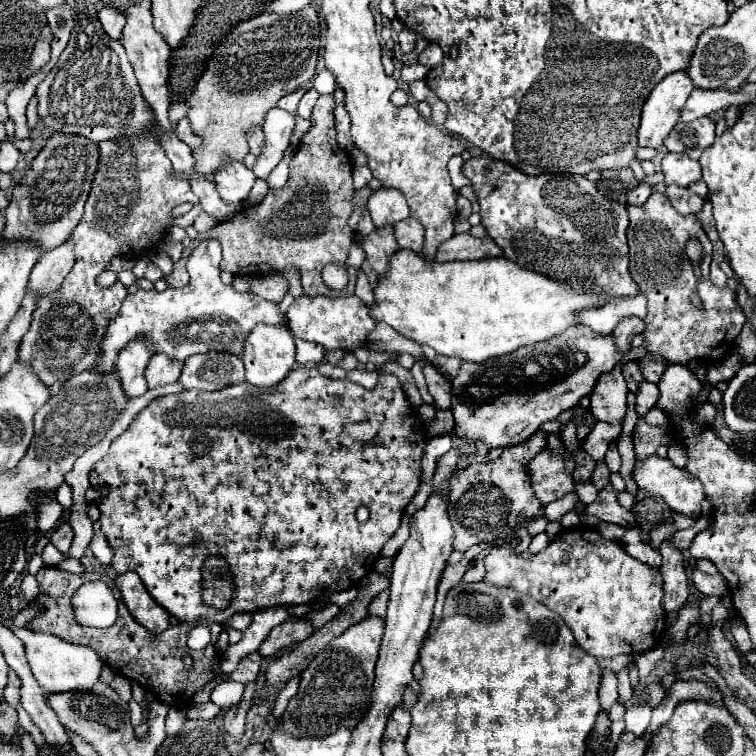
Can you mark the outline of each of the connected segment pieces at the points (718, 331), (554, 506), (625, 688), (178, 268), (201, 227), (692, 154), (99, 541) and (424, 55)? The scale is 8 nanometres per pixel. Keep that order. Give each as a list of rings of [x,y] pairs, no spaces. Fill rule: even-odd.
[[[651,194],[643,206],[629,206],[629,258],[631,278],[647,298],[643,348],[651,354],[661,354],[669,362],[687,364],[689,360],[721,360],[731,352],[731,344],[739,336],[745,314],[737,302],[737,292],[731,288],[717,288],[709,280],[711,242],[699,224],[695,214],[681,216],[665,194]],[[689,240],[697,240],[703,248],[701,256],[701,280],[697,280],[697,292],[703,308],[695,308],[689,300],[689,292],[695,290],[695,274],[685,246]]]
[[[575,491],[545,506],[545,516],[549,522],[559,522],[561,516],[573,510],[578,502]]]
[[[629,664],[621,668],[619,672],[619,696],[621,696],[621,702],[627,702],[633,694],[633,688],[629,684]]]
[[[185,248],[183,256],[173,264],[173,272],[171,272],[169,276],[165,276],[167,286],[185,286],[185,284],[189,282],[189,274],[187,274],[187,270],[185,270],[185,260],[187,260],[187,256],[189,256],[189,250],[191,250],[191,248]]]
[[[201,212],[201,214],[195,218],[195,230],[197,230],[197,232],[207,232],[207,230],[211,230],[215,224],[217,224],[217,220],[215,220],[213,216],[207,216],[205,212]]]
[[[697,118],[693,122],[677,122],[665,140],[669,152],[685,152],[691,160],[699,160],[705,148],[715,140],[715,122],[711,118]]]
[[[95,530],[89,548],[91,548],[93,556],[95,556],[101,564],[111,564],[111,548],[109,548],[109,544],[107,544],[107,540],[105,540],[105,536],[103,536],[101,530]]]
[[[429,42],[427,48],[419,56],[419,62],[425,64],[425,66],[429,66],[429,68],[437,66],[441,60],[443,60],[443,50],[439,48],[439,44],[433,44],[433,42]]]

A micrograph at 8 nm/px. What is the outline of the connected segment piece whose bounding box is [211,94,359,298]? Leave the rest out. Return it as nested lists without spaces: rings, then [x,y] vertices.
[[[319,96],[313,114],[311,114],[311,128],[307,130],[307,134],[303,136],[297,152],[293,154],[291,162],[289,162],[289,180],[283,188],[279,190],[269,190],[267,196],[255,204],[249,206],[249,216],[239,212],[237,216],[219,222],[211,234],[219,238],[221,248],[223,248],[223,260],[221,260],[221,270],[231,272],[233,276],[247,276],[247,274],[255,274],[255,272],[279,272],[283,268],[295,266],[301,272],[301,282],[303,282],[303,290],[305,296],[325,296],[325,298],[335,298],[335,296],[351,296],[355,290],[355,282],[357,282],[357,274],[359,270],[355,266],[349,266],[349,286],[341,292],[333,292],[329,288],[325,288],[323,280],[321,280],[321,270],[325,264],[329,262],[337,262],[337,264],[345,264],[347,256],[349,256],[349,246],[353,242],[353,230],[347,226],[347,220],[353,212],[353,204],[351,198],[355,194],[353,188],[353,164],[351,158],[347,156],[345,150],[339,148],[337,144],[337,136],[335,136],[335,116],[333,116],[333,108],[335,108],[335,98],[329,96]]]

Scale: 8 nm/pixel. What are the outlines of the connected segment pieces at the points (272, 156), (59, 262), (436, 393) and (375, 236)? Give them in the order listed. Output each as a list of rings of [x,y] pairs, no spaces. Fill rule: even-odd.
[[[271,108],[265,116],[265,146],[261,156],[253,166],[257,178],[267,178],[269,172],[283,160],[283,154],[289,146],[291,132],[295,126],[295,116],[281,108]]]
[[[69,242],[61,244],[59,248],[53,248],[49,252],[43,252],[39,262],[33,266],[29,276],[29,290],[33,294],[47,296],[61,288],[65,276],[71,272],[75,264],[73,246]]]
[[[423,368],[425,372],[425,380],[429,384],[429,392],[435,398],[435,406],[441,410],[449,410],[451,408],[451,380],[445,378],[437,368]]]
[[[385,224],[381,228],[375,228],[373,234],[365,236],[363,242],[361,242],[363,250],[365,250],[365,256],[367,256],[367,262],[373,270],[377,270],[377,274],[383,274],[387,268],[387,262],[389,262],[389,256],[399,250],[399,244],[393,236],[393,226]]]

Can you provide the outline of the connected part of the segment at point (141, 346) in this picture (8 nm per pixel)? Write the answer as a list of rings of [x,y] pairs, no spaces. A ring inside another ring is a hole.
[[[141,338],[131,340],[121,350],[121,354],[117,358],[115,372],[119,374],[121,388],[123,388],[125,396],[133,398],[133,396],[141,396],[147,392],[145,368],[149,364],[149,358],[151,358],[151,352],[147,350],[147,344]]]

